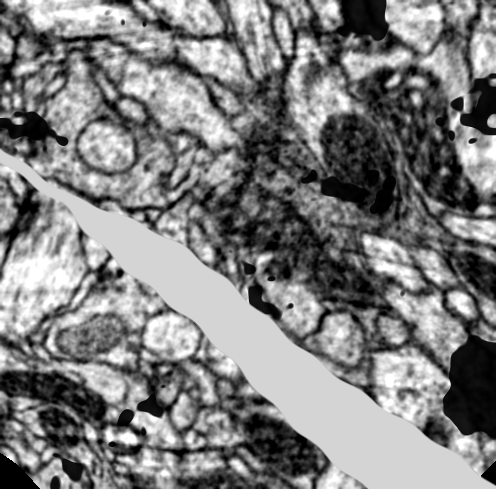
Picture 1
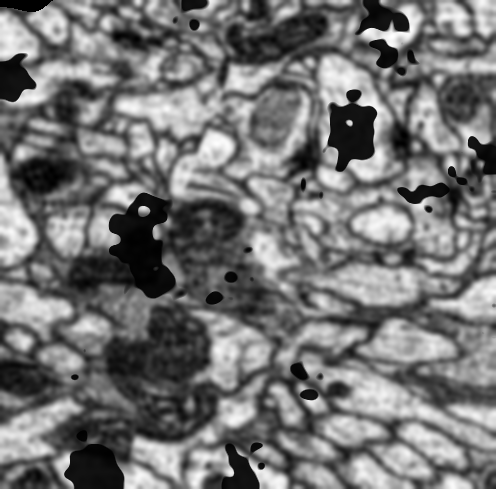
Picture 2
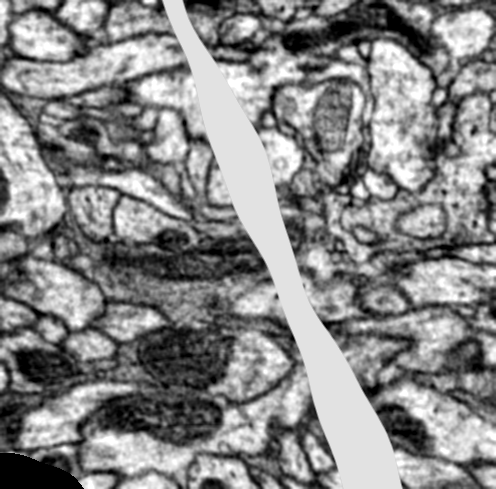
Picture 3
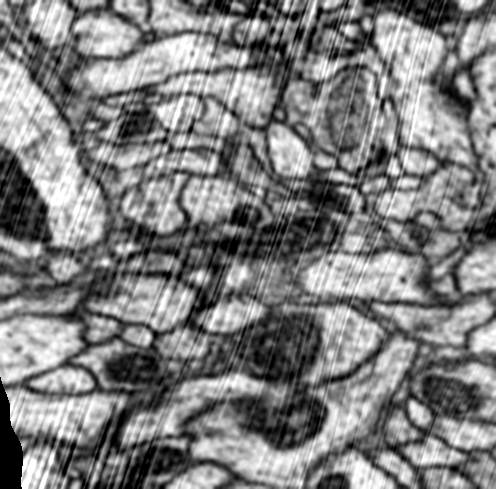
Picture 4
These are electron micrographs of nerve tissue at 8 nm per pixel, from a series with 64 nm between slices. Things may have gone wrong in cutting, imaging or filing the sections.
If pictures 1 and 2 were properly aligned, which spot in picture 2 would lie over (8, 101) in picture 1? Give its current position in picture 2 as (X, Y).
(488, 205)

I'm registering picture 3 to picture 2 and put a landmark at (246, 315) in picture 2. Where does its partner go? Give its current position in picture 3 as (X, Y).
(269, 334)

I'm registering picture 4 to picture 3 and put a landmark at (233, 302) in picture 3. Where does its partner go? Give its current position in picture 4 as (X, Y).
(312, 277)

